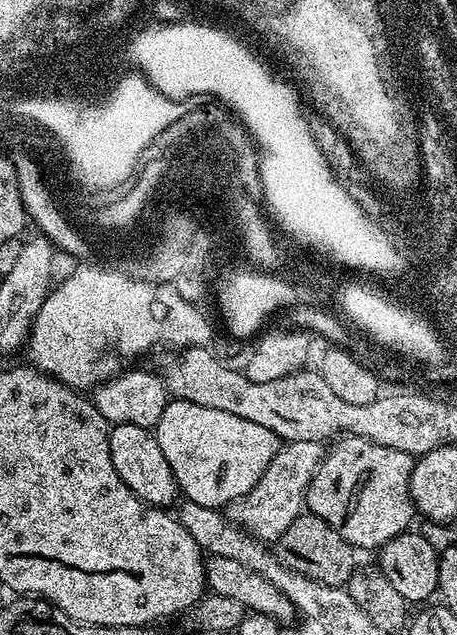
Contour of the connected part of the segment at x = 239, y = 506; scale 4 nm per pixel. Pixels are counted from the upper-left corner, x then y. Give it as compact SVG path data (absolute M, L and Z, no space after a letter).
M290 440L282 443L277 449L275 458L271 458L267 470L263 470L259 482L246 496L240 496L239 499L228 505L227 515L229 519L238 524L244 532L250 532L256 540L276 542L283 534L283 530L287 530L287 526L291 526L291 522L295 522L295 518L301 515L305 508L305 491L309 489L309 483L315 478L321 462L325 458L326 451L326 445L322 442L295 442Z

